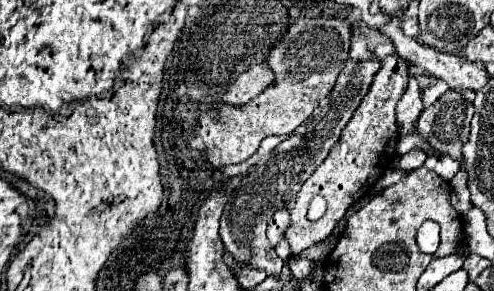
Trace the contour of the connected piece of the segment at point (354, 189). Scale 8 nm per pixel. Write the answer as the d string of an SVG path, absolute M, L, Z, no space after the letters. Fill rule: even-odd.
M391 55L385 57L383 71L379 71L379 75L375 75L375 83L371 83L371 91L365 95L363 103L357 107L355 115L343 129L339 143L335 143L335 147L329 151L323 165L319 165L315 169L315 173L301 185L301 189L297 193L297 201L291 211L291 223L285 231L285 239L287 239L293 255L309 249L311 245L315 245L319 241L325 241L331 235L331 231L337 227L337 223L341 221L343 213L375 185L375 181L383 175L383 171L391 163L395 145L399 141L395 107L397 107L397 101L401 99L403 91L407 89L407 81L409 81L407 63L401 63ZM317 193L325 197L327 213L319 221L307 221L307 217L305 217L307 205L309 205L311 197Z

